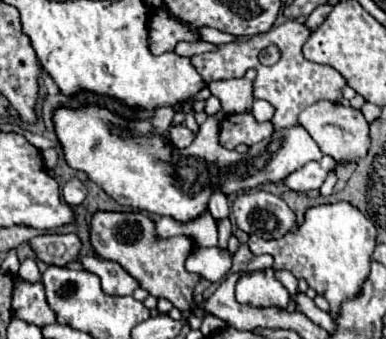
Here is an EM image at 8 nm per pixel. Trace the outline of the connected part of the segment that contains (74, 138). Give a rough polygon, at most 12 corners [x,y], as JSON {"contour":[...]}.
{"contour":[[57,109],[69,167],[119,205],[181,223],[213,191],[279,183],[323,157],[301,125],[245,155],[223,111],[181,151],[149,119]]}

